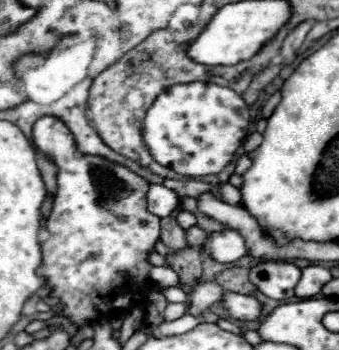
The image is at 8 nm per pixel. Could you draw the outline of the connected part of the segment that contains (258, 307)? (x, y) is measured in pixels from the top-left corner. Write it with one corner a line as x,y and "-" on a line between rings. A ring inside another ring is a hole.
225,293
221,305
229,311
233,319
239,321
255,321
263,315
263,305
251,297
251,295
241,295
241,293

